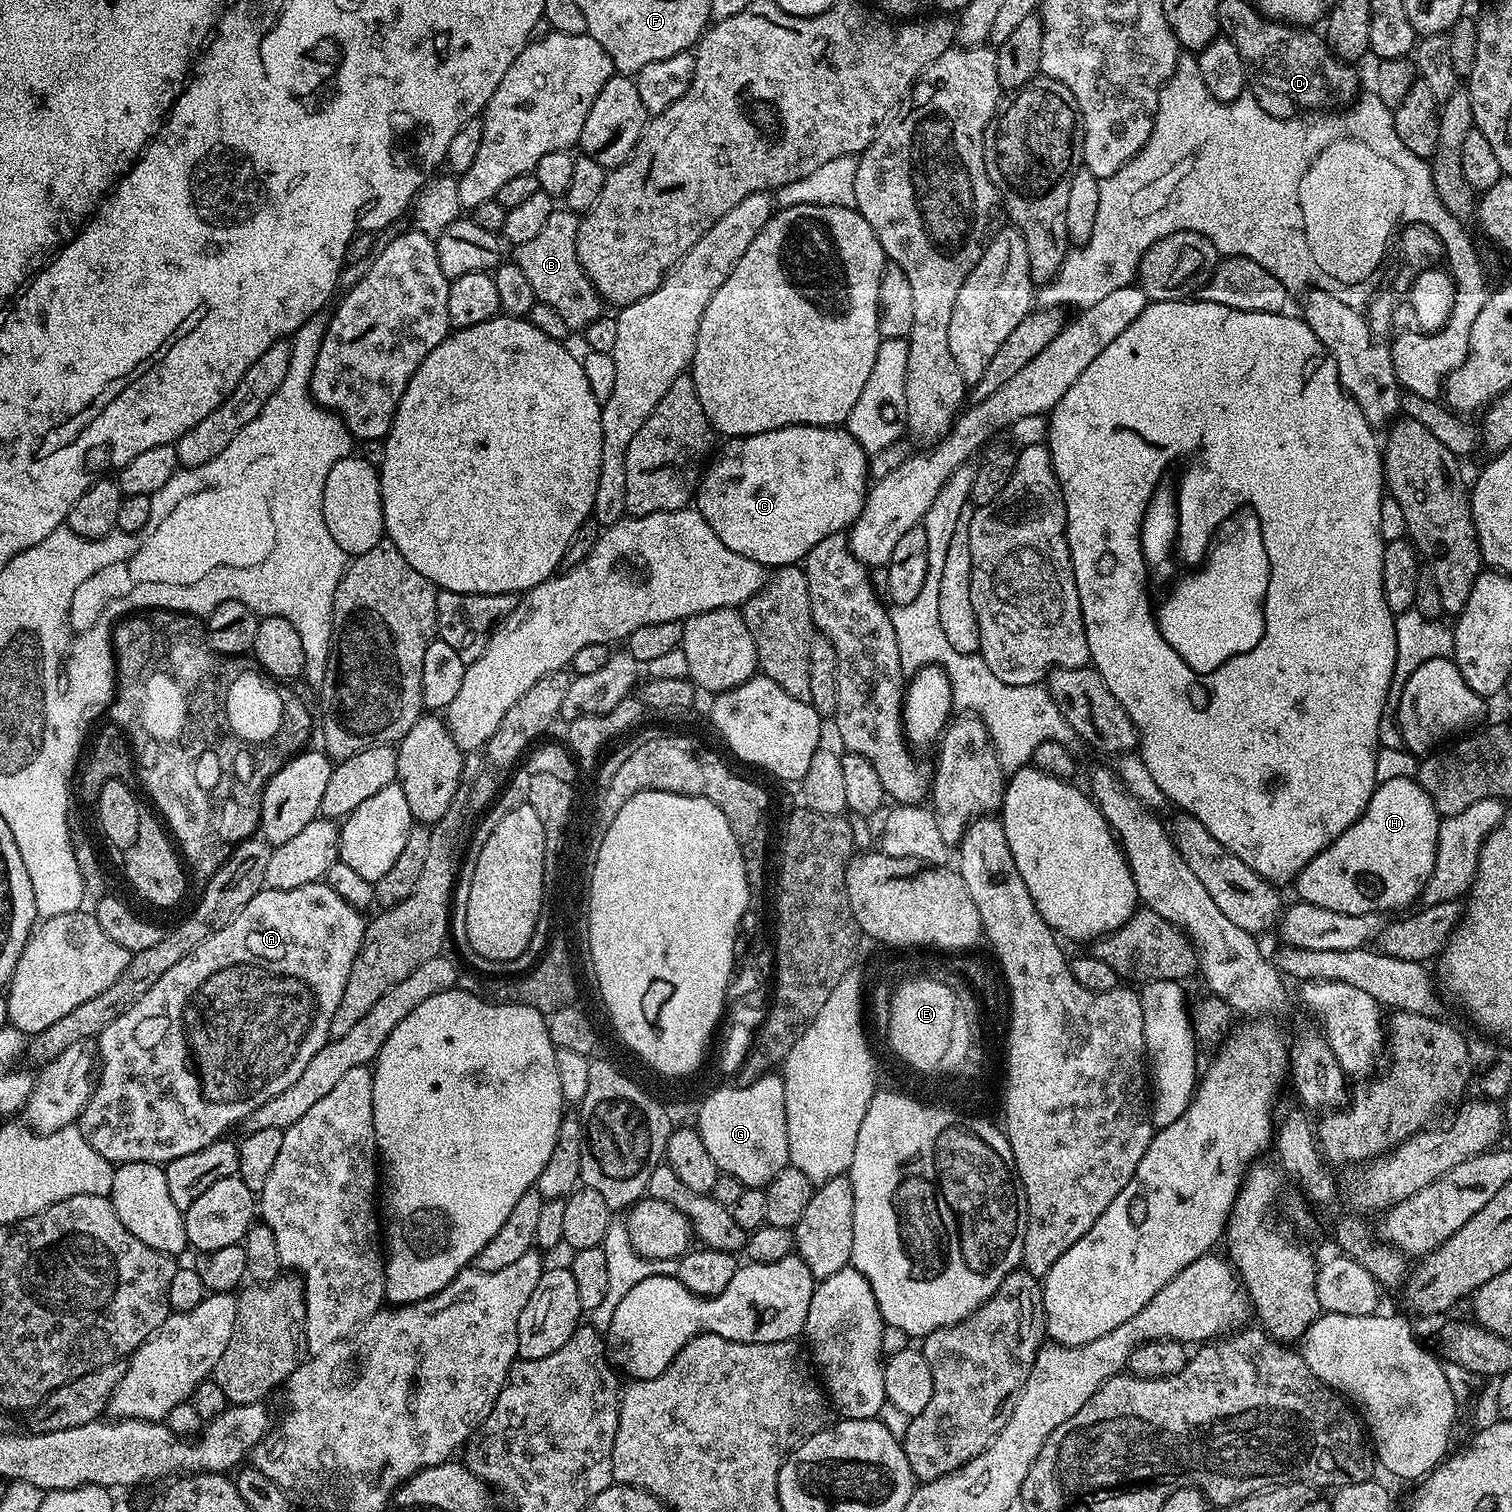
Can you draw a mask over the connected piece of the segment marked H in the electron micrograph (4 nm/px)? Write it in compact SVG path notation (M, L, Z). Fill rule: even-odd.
M1393 778L1390 782L1379 782L1372 792L1370 802L1366 806L1366 810L1359 818L1352 823L1351 826L1343 832L1330 846L1326 846L1319 854L1314 857L1303 870L1294 877L1294 885L1296 884L1296 892L1301 901L1305 904L1313 904L1314 906L1322 906L1326 910L1338 910L1342 914L1366 914L1367 912L1385 913L1386 908L1404 908L1412 899L1419 897L1424 891L1426 882L1432 877L1434 870L1434 858L1436 857L1436 847L1438 846L1438 830L1440 829L1440 821L1442 817L1436 811L1434 802L1430 798L1430 794L1426 794L1426 790L1422 790L1422 786L1415 778Z

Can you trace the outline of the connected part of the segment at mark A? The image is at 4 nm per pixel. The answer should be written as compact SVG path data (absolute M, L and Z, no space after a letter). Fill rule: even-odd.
M323 882L298 886L294 890L274 890L264 888L240 913L222 930L210 934L182 962L170 966L126 1014L114 1018L106 1030L98 1037L98 1075L94 1080L92 1096L82 1110L78 1127L80 1133L102 1154L102 1158L111 1160L113 1165L129 1164L130 1162L150 1162L165 1165L174 1158L182 1158L182 1154L194 1154L194 1150L202 1150L202 1146L210 1146L215 1140L225 1135L227 1128L239 1125L262 1102L270 1102L282 1090L294 1086L298 1082L302 1070L310 1066L310 1058L322 1050L322 1046L330 1039L330 1018L334 1018L334 1010L338 1010L338 1002L342 1002L342 994L346 990L346 978L350 978L350 966L354 966L354 958L360 949L364 937L365 917L357 909L352 908L330 886Z

